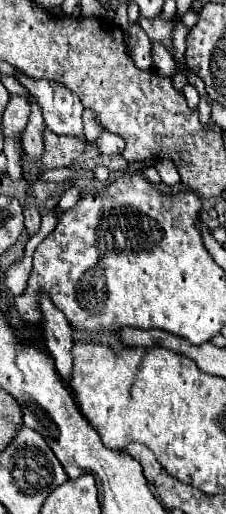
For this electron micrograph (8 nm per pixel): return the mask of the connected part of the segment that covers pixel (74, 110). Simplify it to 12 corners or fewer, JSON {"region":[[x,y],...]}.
{"region":[[17,79],[41,105],[53,133],[87,141],[83,105],[73,91],[47,79]]}

